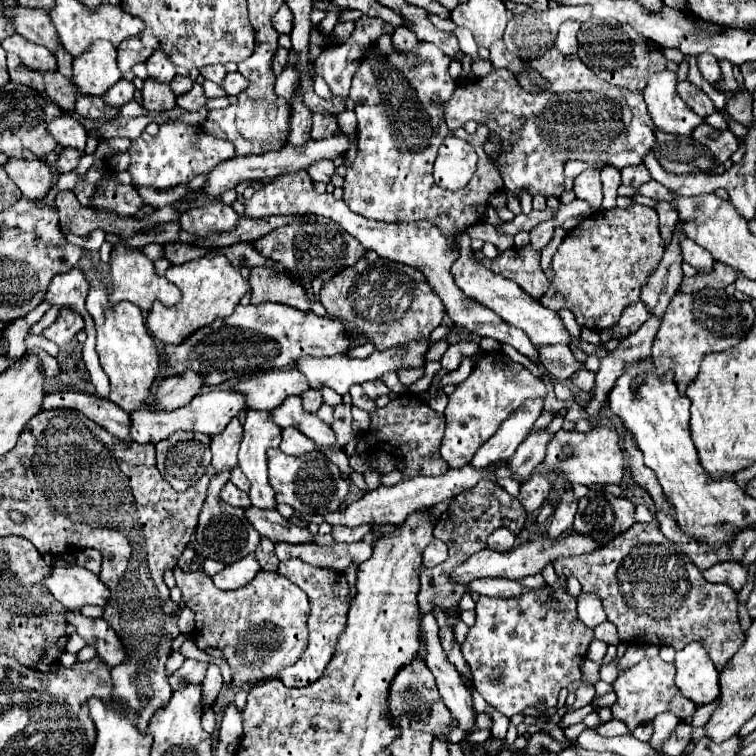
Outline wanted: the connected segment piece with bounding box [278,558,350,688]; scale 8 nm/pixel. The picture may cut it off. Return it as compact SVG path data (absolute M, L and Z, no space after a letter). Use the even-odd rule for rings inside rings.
M290 558L286 562L280 562L278 572L282 576L286 576L288 580L292 580L294 584L298 584L310 598L310 618L308 618L308 628L310 628L310 640L308 640L308 648L306 652L300 656L300 660L294 666L288 666L282 672L282 682L288 688L302 688L312 684L314 680L318 680L318 676L322 676L326 664L332 660L336 642L340 632L346 628L346 612L350 608L350 586L344 578L342 572L330 570L330 568L316 568L310 564L304 564L298 558Z

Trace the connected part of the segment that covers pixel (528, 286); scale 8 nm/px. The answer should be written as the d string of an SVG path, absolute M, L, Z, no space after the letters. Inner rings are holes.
M514 246L502 252L496 260L492 260L490 270L506 276L508 280L514 280L534 300L540 300L540 296L550 286L550 280L540 268L540 252L536 252L532 246Z

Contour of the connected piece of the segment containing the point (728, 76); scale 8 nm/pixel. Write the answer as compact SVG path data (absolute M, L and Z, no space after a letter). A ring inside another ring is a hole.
M721 60L719 66L722 70L722 80L718 82L716 90L720 92L735 91L738 88L738 83L733 76L733 65L727 60Z

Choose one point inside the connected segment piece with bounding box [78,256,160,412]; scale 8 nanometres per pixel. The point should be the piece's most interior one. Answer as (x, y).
(127, 352)

